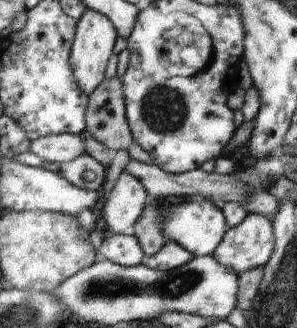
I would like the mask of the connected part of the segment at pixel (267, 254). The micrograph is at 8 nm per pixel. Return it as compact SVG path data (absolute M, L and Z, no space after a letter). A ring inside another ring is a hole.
M248 213L241 224L229 227L213 254L239 276L247 270L265 267L274 253L274 224L269 217Z

